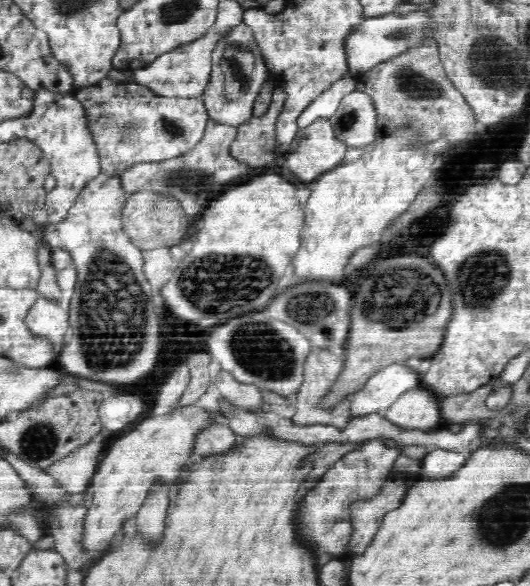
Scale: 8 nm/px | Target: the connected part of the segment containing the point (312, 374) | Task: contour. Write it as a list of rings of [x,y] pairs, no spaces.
[[[313,347],[305,359],[303,383],[297,393],[296,411],[292,417],[295,425],[328,424],[329,416],[323,412],[321,401],[341,373],[341,359],[326,349]]]

